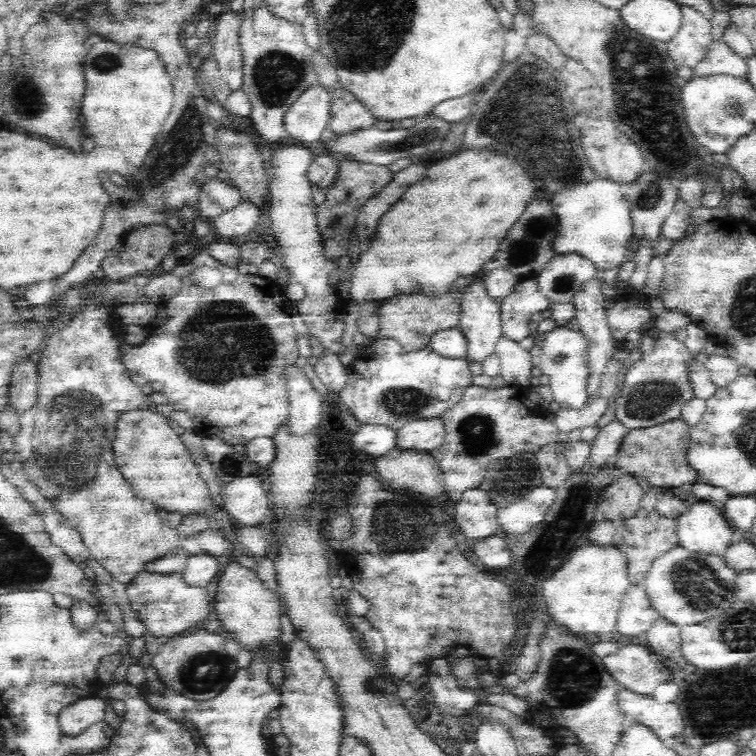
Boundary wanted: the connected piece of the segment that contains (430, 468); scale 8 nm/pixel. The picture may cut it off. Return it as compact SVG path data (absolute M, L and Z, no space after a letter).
M394 449L376 459L376 474L383 484L406 488L426 498L438 498L445 492L442 471L431 454Z

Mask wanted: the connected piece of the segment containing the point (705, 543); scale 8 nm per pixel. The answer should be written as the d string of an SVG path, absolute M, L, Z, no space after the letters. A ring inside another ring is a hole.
M706 502L689 504L689 509L675 519L675 523L679 546L690 552L723 557L724 550L732 543L731 537L734 534L732 532L733 527L723 516L721 507L714 508L712 504L706 504Z

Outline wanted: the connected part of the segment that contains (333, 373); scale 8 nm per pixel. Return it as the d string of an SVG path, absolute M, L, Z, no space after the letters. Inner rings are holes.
M322 348L322 354L320 354L319 360L315 363L316 374L320 376L330 395L336 395L344 389L350 374L354 372L354 367L352 366L353 362L342 364L340 355L330 348Z

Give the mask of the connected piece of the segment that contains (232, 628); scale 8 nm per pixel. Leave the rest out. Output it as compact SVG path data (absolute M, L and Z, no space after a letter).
M226 560L216 586L216 602L214 603L217 618L222 629L234 638L238 644L252 652L260 643L269 641L272 637L280 637L278 594L267 588L258 577L256 568L248 568L236 560Z

